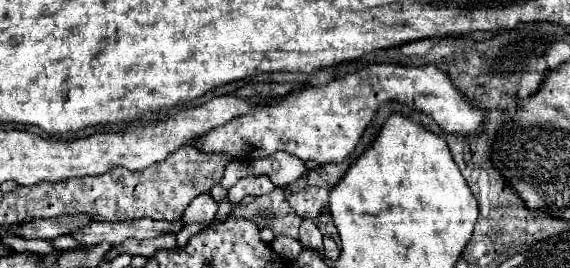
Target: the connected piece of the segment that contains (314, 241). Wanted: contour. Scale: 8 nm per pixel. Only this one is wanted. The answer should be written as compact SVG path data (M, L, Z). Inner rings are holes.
M303 219L299 228L299 241L306 247L324 252L323 234L310 219Z

